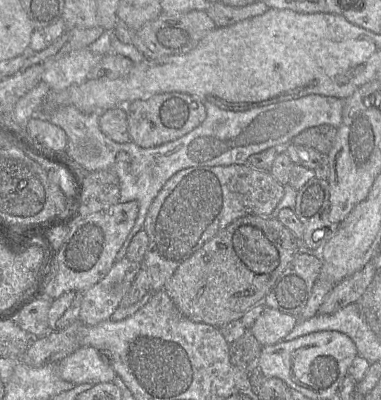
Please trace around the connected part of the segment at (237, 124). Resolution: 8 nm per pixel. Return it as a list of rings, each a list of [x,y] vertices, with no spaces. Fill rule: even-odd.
[[[307,95],[301,98],[279,102],[244,111],[224,110],[210,102],[203,102],[207,116],[204,122],[185,136],[154,148],[142,148],[133,143],[117,143],[102,133],[99,127],[99,113],[85,114],[73,105],[59,107],[55,111],[38,112],[37,115],[60,127],[67,136],[67,155],[89,172],[113,170],[120,185],[119,202],[137,201],[139,205],[135,224],[116,255],[116,261],[126,256],[127,249],[134,236],[144,227],[148,210],[164,184],[177,172],[192,167],[213,167],[243,165],[248,158],[270,148],[284,148],[294,137],[311,127],[329,125],[338,128],[342,122],[344,100],[321,95]]]

